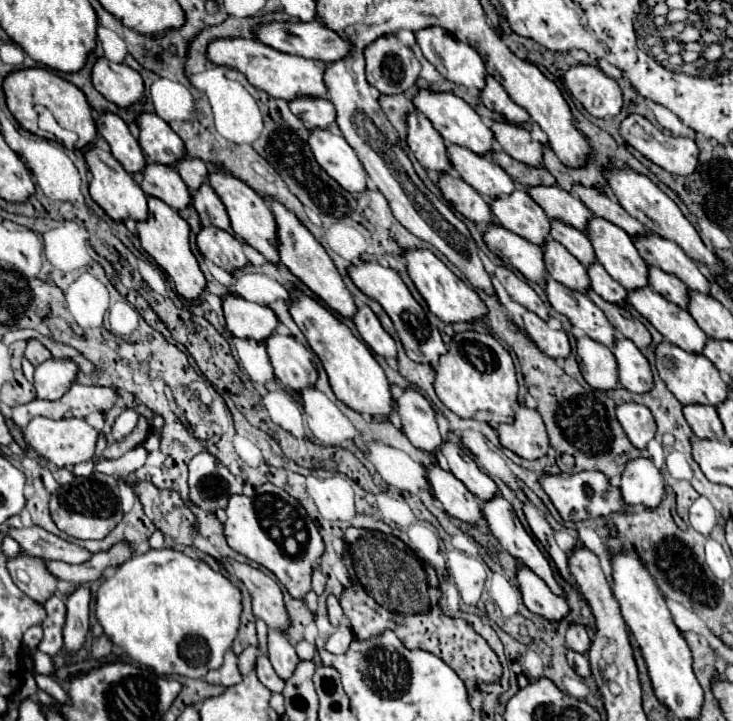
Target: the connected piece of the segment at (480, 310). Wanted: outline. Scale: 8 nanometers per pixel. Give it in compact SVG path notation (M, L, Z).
M404 249L402 251L406 259L406 269L410 279L414 281L418 293L424 297L430 313L434 313L444 323L456 323L456 321L472 321L486 315L486 305L480 301L476 291L468 287L460 277L456 277L430 249Z

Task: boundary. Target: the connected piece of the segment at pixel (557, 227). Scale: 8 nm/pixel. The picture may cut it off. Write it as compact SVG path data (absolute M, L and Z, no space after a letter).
M552 221L552 237L558 241L558 243L562 243L584 267L590 267L590 265L594 265L594 261L596 261L596 257L594 257L594 247L590 245L590 239L582 233L582 231L578 231L578 229L574 229L574 227L570 227L570 225L564 225L562 221Z

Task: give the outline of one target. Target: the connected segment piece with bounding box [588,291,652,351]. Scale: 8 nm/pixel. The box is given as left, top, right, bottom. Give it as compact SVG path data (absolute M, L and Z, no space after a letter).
M594 291L588 293L588 297L604 311L604 315L608 317L608 321L612 323L612 327L626 339L634 341L636 347L646 349L650 343L652 343L652 335L648 333L648 329L630 315L630 311L626 311L624 307L618 307L618 305L612 305L608 301L604 301L600 295L596 295Z

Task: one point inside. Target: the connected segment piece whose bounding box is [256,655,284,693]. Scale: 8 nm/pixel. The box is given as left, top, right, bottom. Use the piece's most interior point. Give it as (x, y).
(267, 675)

